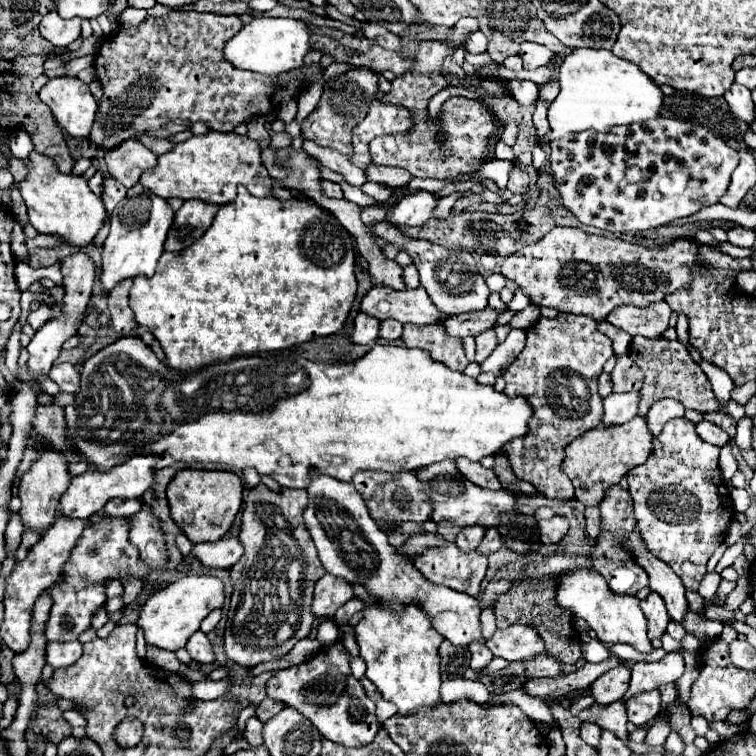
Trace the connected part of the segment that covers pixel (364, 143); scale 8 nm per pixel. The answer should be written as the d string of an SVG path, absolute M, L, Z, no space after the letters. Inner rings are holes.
M381 93L371 101L367 117L353 129L353 157L351 163L359 169L373 165L369 143L381 135L409 133L413 127L413 115L403 105L393 105L383 101Z

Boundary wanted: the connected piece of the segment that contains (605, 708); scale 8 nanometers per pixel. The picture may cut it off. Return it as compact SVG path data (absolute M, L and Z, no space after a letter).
M617 701L611 705L601 705L601 709L597 705L583 709L579 713L579 719L592 721L601 727L601 729L609 729L613 731L621 741L629 743L629 733L627 733L627 713L625 713L625 703Z

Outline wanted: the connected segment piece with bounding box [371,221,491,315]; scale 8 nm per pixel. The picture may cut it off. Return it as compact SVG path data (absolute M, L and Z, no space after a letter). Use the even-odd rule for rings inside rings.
M377 221L371 225L371 229L385 243L397 245L399 249L403 249L405 253L411 255L415 267L419 269L421 285L427 289L429 297L433 299L433 303L437 305L439 311L443 311L447 315L457 315L457 313L467 313L467 311L479 311L487 305L487 297L491 291L489 291L483 275L479 273L477 261L471 257L471 253L451 251L451 249L445 249L427 239L409 237L407 233L403 233L397 225L393 225L389 221Z

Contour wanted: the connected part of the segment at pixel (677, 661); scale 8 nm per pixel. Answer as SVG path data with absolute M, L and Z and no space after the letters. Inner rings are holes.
M667 653L657 663L635 663L631 667L631 685L623 695L623 701L635 697L637 693L659 689L661 685L675 683L683 675L683 657L679 653Z

